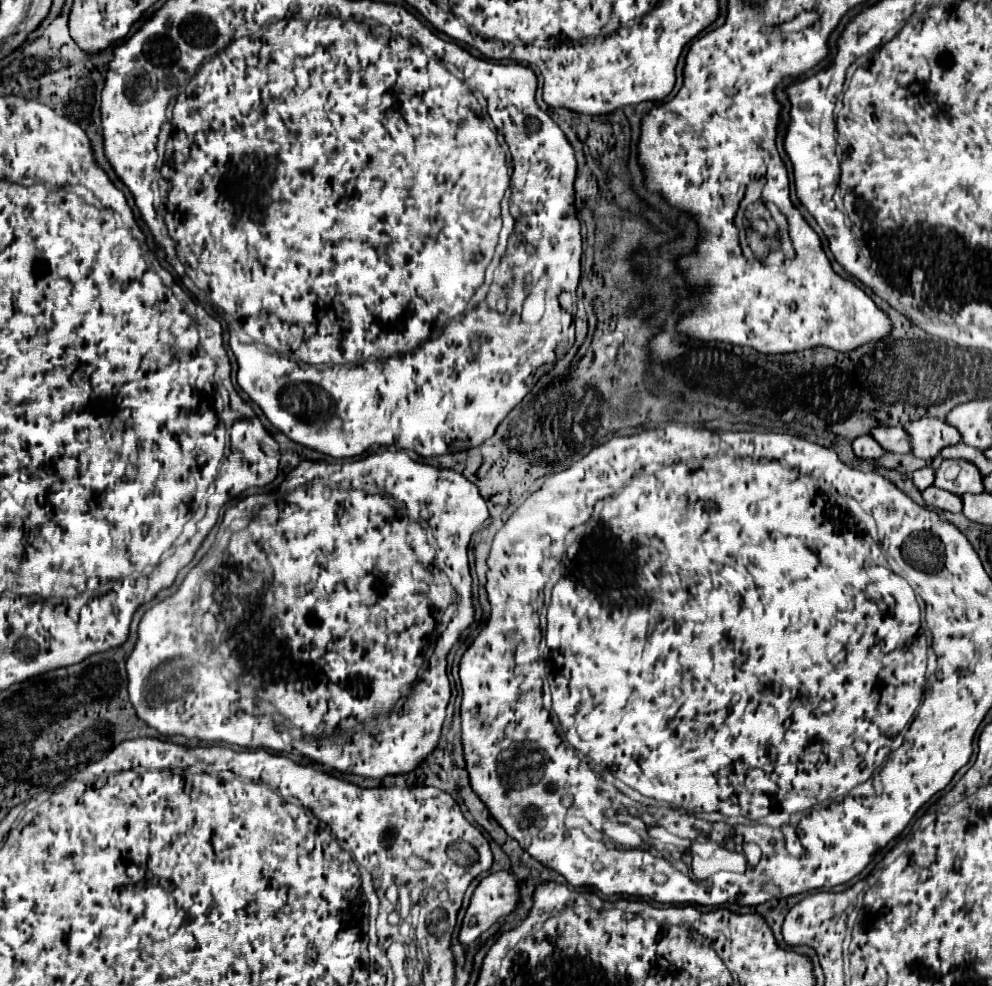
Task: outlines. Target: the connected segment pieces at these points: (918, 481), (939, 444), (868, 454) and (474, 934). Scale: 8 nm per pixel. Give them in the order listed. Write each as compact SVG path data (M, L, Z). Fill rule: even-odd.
M922 468L922 470L916 470L916 472L912 474L912 480L914 480L914 484L916 484L920 490L924 490L924 488L934 486L934 474L936 474L934 468Z
M938 418L910 422L904 426L904 430L912 438L912 454L924 460L934 458L942 448L960 442L960 432L956 432L956 428L952 428L946 420Z
M860 436L852 442L852 448L856 452L856 456L862 456L862 458L868 458L868 460L878 460L882 458L886 452L884 448L880 448L880 444L876 444L876 440L872 440L872 436Z
M498 872L498 874L490 874L488 878L484 878L472 900L470 900L470 906L466 910L466 916L464 916L464 922L462 922L462 930L460 930L460 944L472 944L476 942L482 932L486 932L490 926L494 924L500 924L504 922L510 914L514 914L518 910L518 904L520 904L520 886L518 886L518 880L512 872Z

